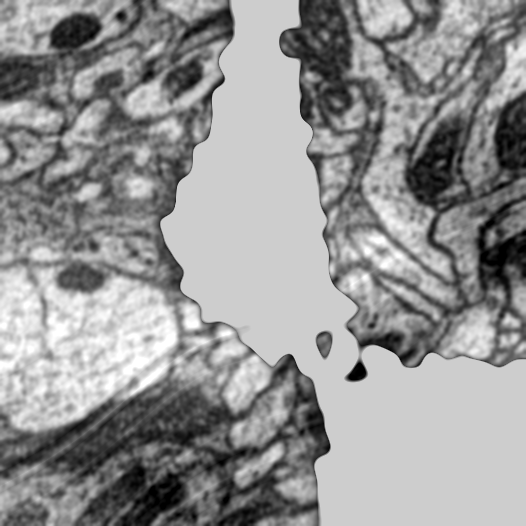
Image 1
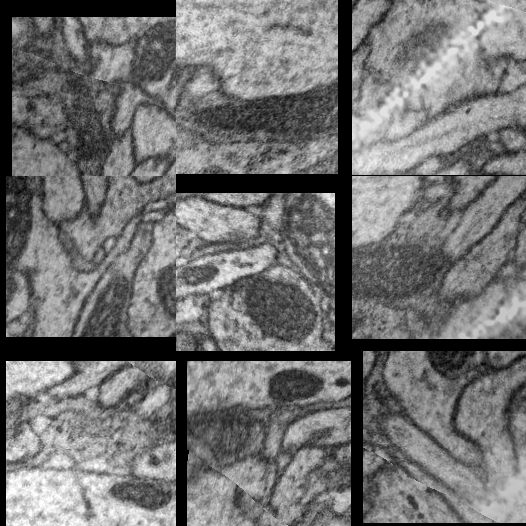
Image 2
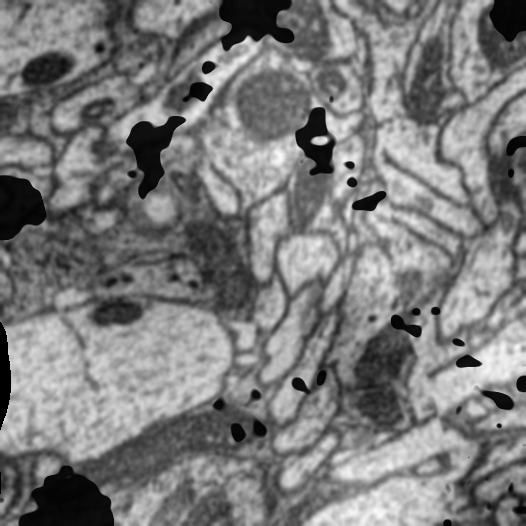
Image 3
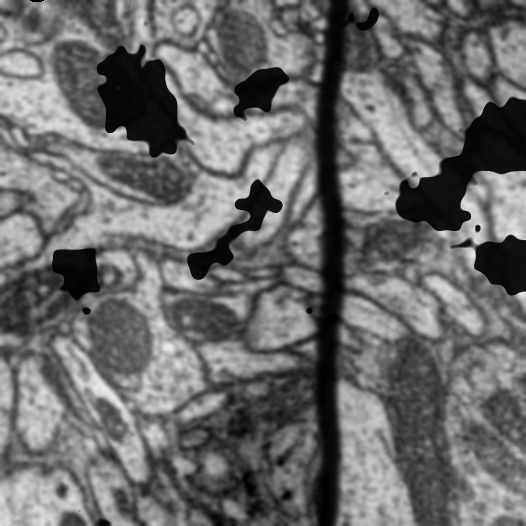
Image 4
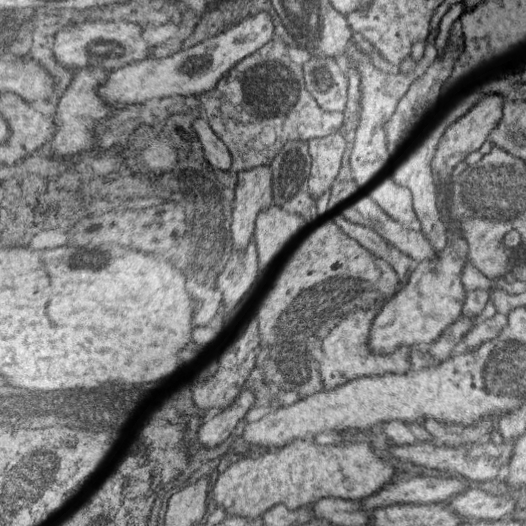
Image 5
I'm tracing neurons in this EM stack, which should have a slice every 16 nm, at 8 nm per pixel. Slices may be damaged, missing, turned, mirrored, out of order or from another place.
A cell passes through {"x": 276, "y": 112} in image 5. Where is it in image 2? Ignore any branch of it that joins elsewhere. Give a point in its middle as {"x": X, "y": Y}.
{"x": 280, "y": 319}

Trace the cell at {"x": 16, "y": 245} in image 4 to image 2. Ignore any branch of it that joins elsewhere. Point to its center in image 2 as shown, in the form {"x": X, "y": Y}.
{"x": 64, "y": 194}

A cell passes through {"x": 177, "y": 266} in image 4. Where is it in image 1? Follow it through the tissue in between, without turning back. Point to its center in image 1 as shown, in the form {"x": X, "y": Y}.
{"x": 334, "y": 173}

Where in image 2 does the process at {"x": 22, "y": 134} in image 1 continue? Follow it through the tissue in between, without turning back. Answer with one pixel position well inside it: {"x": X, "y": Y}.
{"x": 96, "y": 366}

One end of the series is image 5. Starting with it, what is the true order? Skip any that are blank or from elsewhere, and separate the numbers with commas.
5, 3, 1, 4, 2

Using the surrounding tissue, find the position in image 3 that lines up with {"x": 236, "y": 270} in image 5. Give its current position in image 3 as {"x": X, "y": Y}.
{"x": 265, "y": 305}

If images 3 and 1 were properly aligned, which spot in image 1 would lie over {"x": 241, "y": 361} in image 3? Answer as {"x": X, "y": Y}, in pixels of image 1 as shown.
{"x": 185, "y": 341}

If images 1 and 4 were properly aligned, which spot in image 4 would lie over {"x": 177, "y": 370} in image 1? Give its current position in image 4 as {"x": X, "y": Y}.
{"x": 370, "y": 385}

